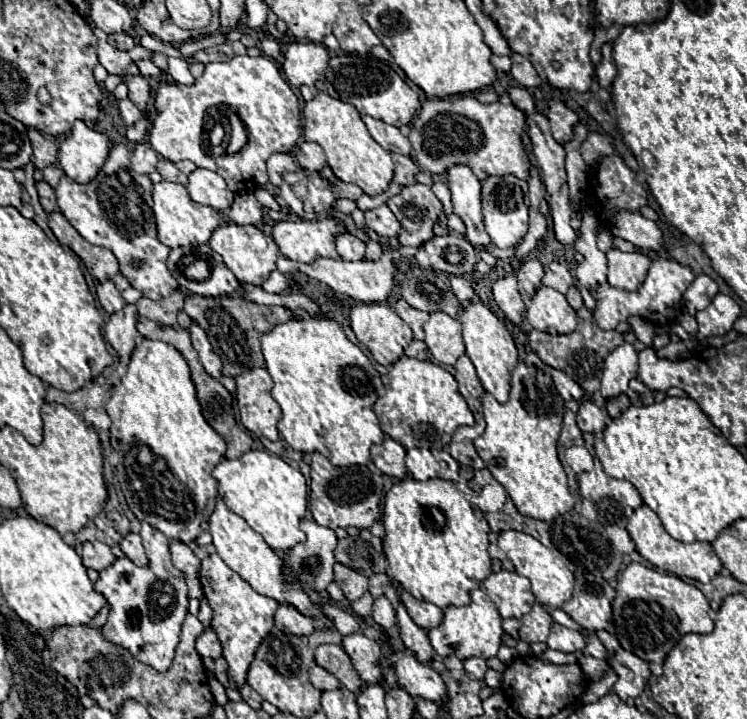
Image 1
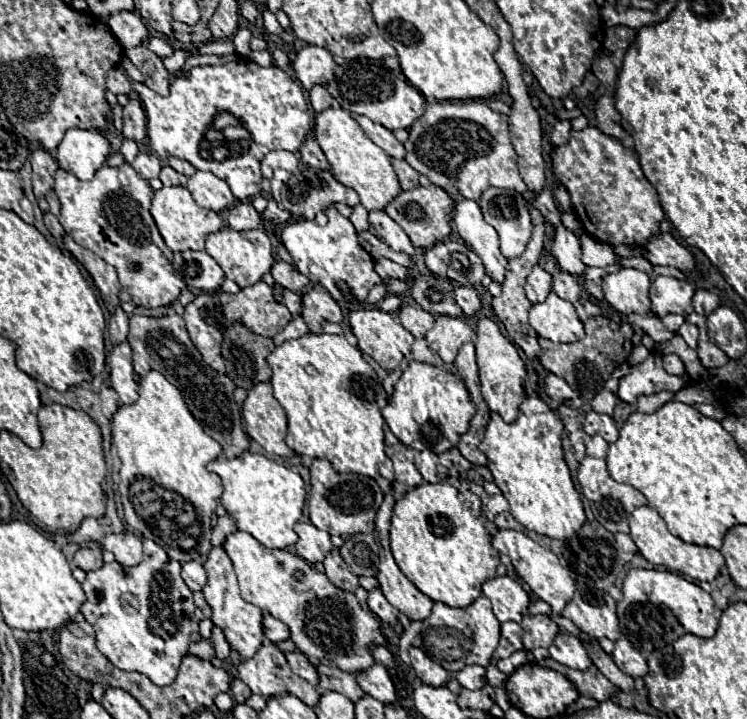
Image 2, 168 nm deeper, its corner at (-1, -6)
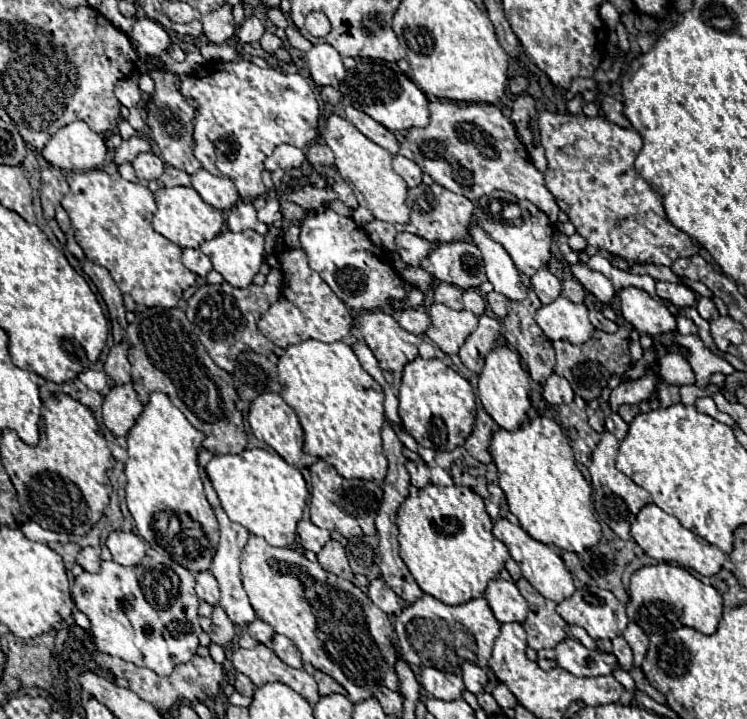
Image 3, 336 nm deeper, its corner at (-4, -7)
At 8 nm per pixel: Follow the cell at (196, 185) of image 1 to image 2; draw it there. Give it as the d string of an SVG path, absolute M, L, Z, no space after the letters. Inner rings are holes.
M197 171L195 175L189 177L187 189L201 207L217 211L217 213L221 213L235 201L229 185L223 179L215 177L213 173Z

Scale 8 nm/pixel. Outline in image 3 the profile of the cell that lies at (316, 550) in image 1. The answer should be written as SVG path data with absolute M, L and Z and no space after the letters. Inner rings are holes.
M310 520L298 522L298 536L300 536L302 548L312 550L312 552L320 552L322 546L330 540L330 532L314 526Z

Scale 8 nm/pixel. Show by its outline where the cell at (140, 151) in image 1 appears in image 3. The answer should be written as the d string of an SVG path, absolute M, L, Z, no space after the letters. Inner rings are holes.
M144 152L144 154L138 154L132 162L134 170L136 170L136 176L140 178L140 182L150 182L150 180L156 180L162 172L164 172L164 162L152 154L152 152Z

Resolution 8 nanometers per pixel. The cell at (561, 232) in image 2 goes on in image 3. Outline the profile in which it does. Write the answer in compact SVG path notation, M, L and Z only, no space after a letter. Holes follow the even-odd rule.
M574 264L574 266L572 266L572 274L580 280L580 284L582 284L590 294L596 296L598 302L602 302L602 304L612 304L616 290L614 290L612 282L610 282L604 274L596 272L596 270L590 270L590 268L582 266L582 264Z

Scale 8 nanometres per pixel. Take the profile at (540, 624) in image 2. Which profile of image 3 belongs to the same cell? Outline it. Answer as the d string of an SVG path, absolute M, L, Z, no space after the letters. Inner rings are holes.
M520 578L516 586L530 606L530 612L522 624L528 634L528 646L534 650L554 648L558 642L566 638L566 626L568 626L556 612L558 604L546 600L538 590L532 588L532 584L526 578Z

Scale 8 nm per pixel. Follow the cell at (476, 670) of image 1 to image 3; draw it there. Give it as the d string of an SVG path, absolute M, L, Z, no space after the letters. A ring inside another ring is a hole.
M472 662L462 664L462 680L466 684L466 690L470 690L474 694L480 694L482 688L488 684L486 670L480 666L474 666Z

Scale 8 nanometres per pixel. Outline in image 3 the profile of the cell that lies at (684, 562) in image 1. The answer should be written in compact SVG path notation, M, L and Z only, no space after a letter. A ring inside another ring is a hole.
M646 504L638 512L636 522L630 528L630 536L636 540L636 544L648 556L656 558L658 562L672 562L672 564L684 566L688 570L694 570L694 572L698 572L702 576L714 576L714 574L718 574L720 568L722 568L722 564L724 564L724 552L720 548L712 546L710 542L706 542L698 534L686 530L674 516L666 514L656 504Z

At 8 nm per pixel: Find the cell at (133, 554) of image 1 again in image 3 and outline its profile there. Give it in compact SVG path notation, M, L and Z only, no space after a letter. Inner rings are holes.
M122 530L112 532L106 540L106 546L112 552L114 562L122 566L136 566L138 562L142 562L148 548L148 544L140 536L136 536L134 532L122 532Z

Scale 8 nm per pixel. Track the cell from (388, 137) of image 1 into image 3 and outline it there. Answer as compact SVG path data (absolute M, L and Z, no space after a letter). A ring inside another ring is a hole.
M346 106L344 112L346 112L346 120L350 120L366 138L370 138L378 146L386 148L390 154L398 154L398 142L388 128L384 128L374 118L370 118L368 114L364 114L352 106Z

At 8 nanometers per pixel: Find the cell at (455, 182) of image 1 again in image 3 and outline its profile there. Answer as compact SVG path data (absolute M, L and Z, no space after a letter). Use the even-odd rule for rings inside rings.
M478 224L472 226L470 236L474 244L482 250L482 258L486 264L486 276L494 286L494 292L504 294L508 300L522 300L526 298L528 286L520 280L520 274L508 256L508 252L494 242Z

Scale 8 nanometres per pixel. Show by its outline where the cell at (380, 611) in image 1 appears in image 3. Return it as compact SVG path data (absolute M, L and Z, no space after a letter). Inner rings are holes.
M382 578L372 580L368 588L370 588L370 590L368 590L370 600L372 600L380 610L384 610L386 614L398 614L398 612L400 612L400 598L394 594L394 590L390 590L390 586L388 586Z

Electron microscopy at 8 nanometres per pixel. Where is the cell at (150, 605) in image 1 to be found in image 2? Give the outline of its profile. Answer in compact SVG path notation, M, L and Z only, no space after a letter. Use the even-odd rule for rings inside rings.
M143 541L143 559L137 567L121 567L119 563L105 563L97 571L89 571L83 583L83 591L87 595L81 613L93 625L97 635L97 649L119 669L123 671L137 671L147 675L155 685L165 687L171 685L177 677L179 663L187 655L189 649L189 635L199 631L197 619L193 615L195 603L193 593L185 585L179 575L181 565L167 557L167 551L155 541Z

